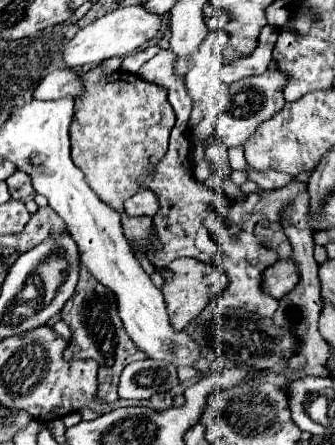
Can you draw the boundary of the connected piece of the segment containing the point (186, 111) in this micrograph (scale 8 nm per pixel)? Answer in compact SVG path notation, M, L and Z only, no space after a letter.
M162 49L156 57L152 57L148 63L144 63L138 71L138 75L142 79L166 87L168 99L180 99L180 101L172 101L178 119L170 133L168 153L158 163L156 175L142 179L142 185L156 191L160 197L160 211L152 217L158 239L152 241L152 247L148 249L148 259L154 263L156 269L168 265L170 261L174 261L178 257L198 259L198 249L196 249L194 241L196 241L198 229L204 227L218 245L216 263L220 267L224 267L228 281L232 285L232 299L224 299L224 305L220 305L220 307L244 309L244 311L252 311L260 317L272 319L272 315L278 307L278 301L264 295L260 283L262 283L262 271L266 267L274 265L278 261L278 255L274 251L260 247L258 239L254 237L252 231L254 231L254 225L262 219L278 221L282 217L282 207L286 207L286 203L290 203L290 199L294 199L294 195L298 195L298 191L302 191L302 187L306 187L306 183L294 181L288 187L278 189L278 191L250 193L250 197L246 197L242 203L234 205L234 201L230 197L226 197L214 189L208 189L204 183L194 179L192 165L190 165L190 141L188 141L188 117L192 111L192 101L186 93L182 79L174 77L172 63L174 63L174 53L168 49Z

